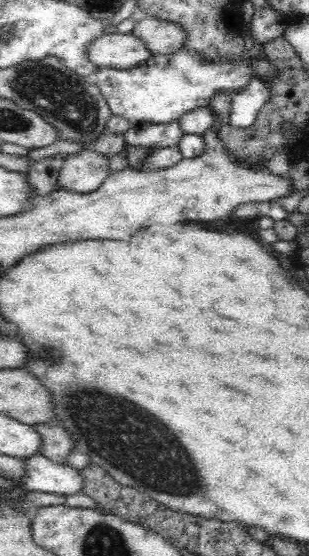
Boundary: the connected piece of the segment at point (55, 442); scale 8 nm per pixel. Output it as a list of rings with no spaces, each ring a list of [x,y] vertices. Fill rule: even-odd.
[[[52,422],[33,424],[31,427],[36,429],[40,436],[40,446],[35,454],[45,456],[55,463],[63,464],[64,458],[73,450],[73,444],[70,442],[66,430],[62,430],[61,426],[60,428],[54,426]]]

